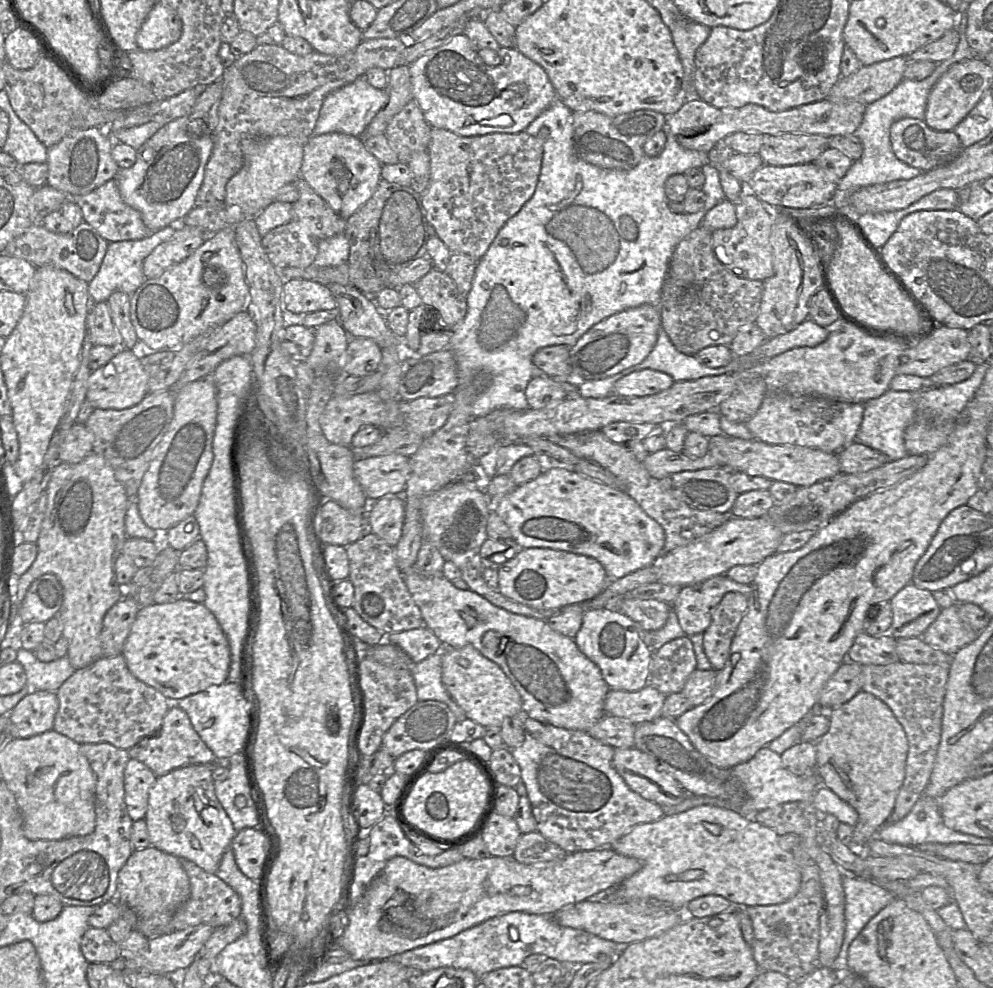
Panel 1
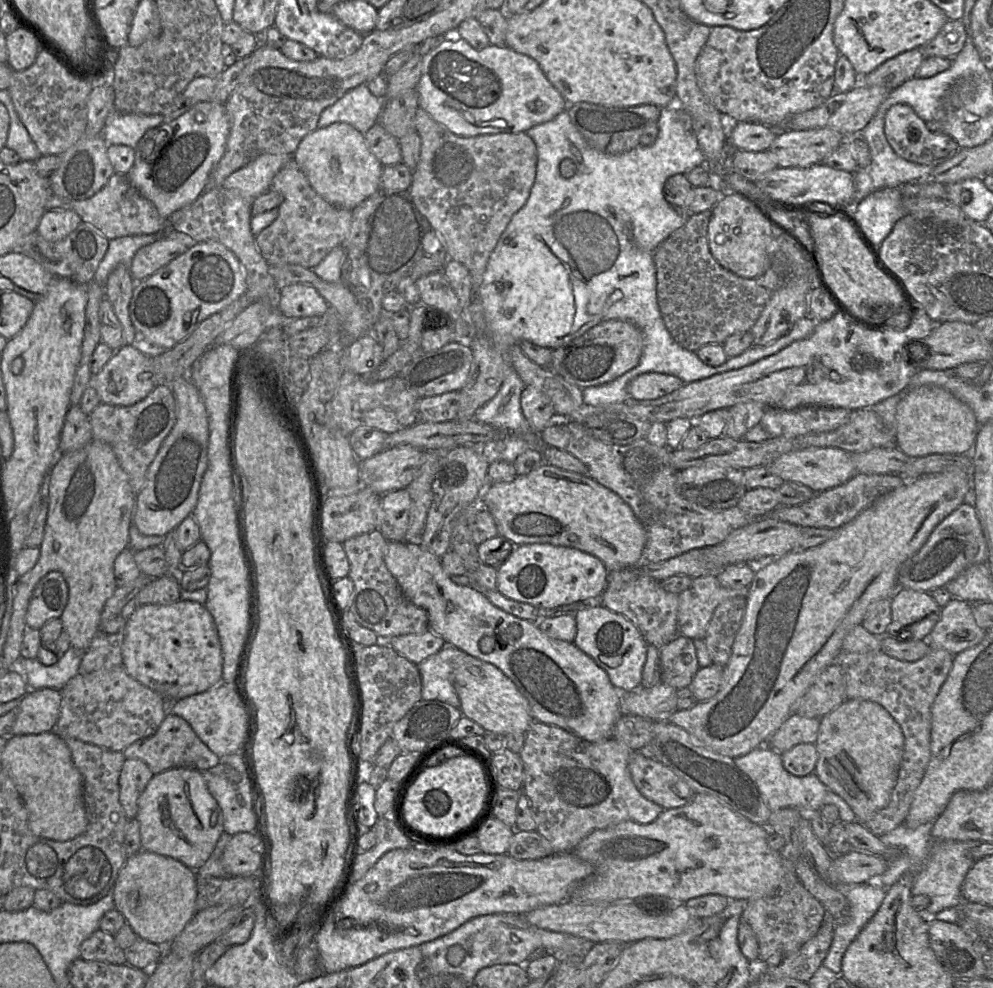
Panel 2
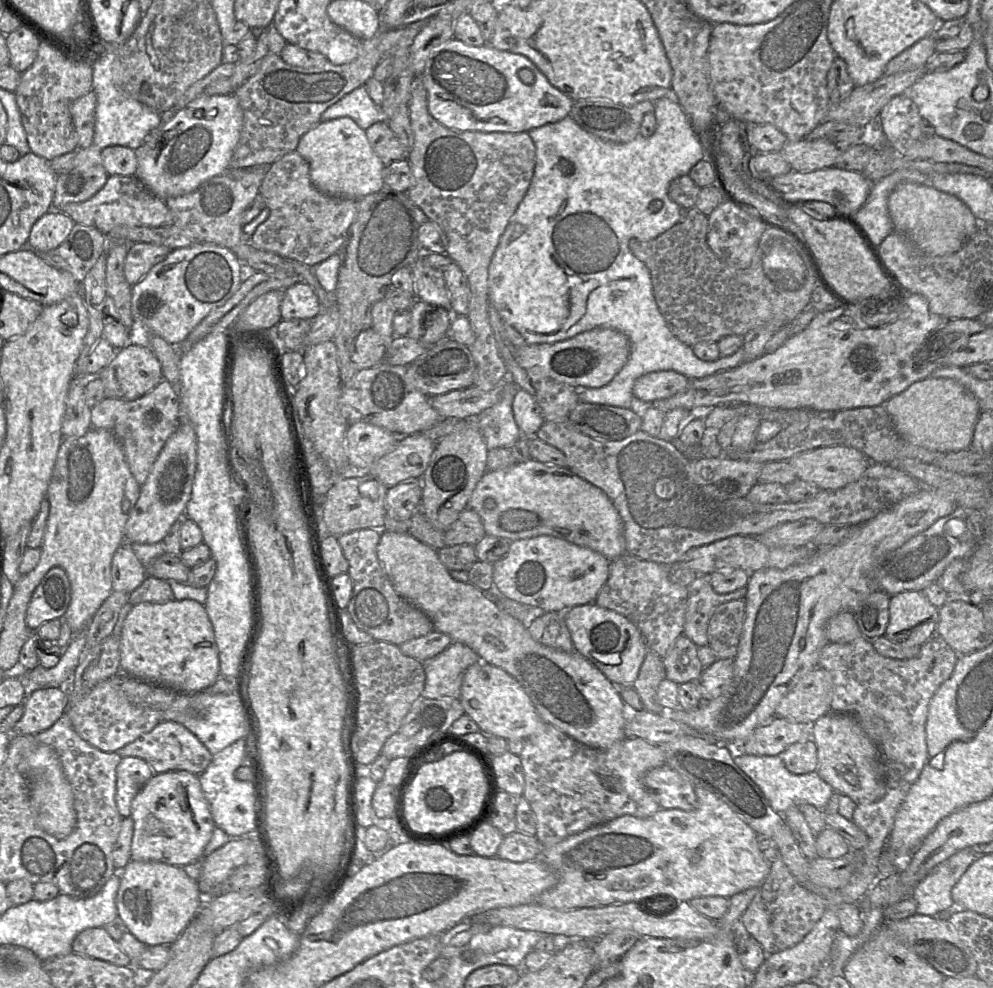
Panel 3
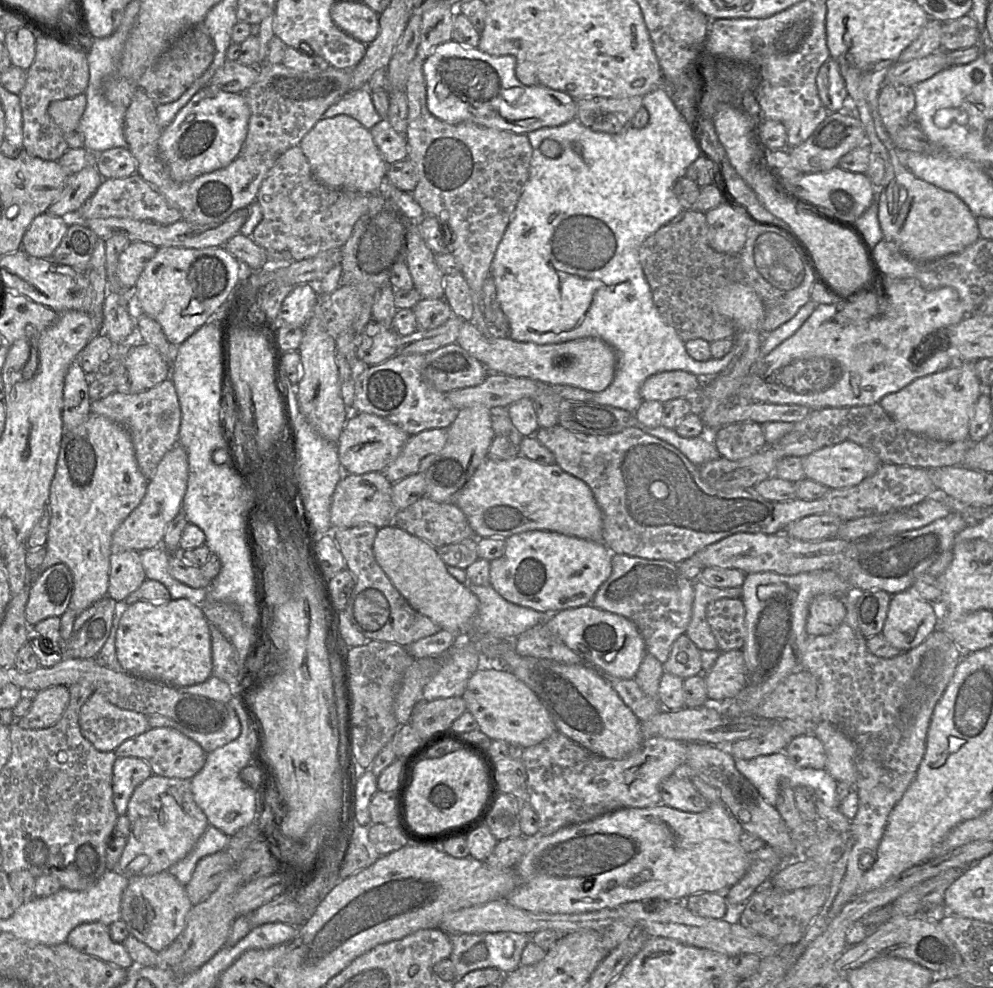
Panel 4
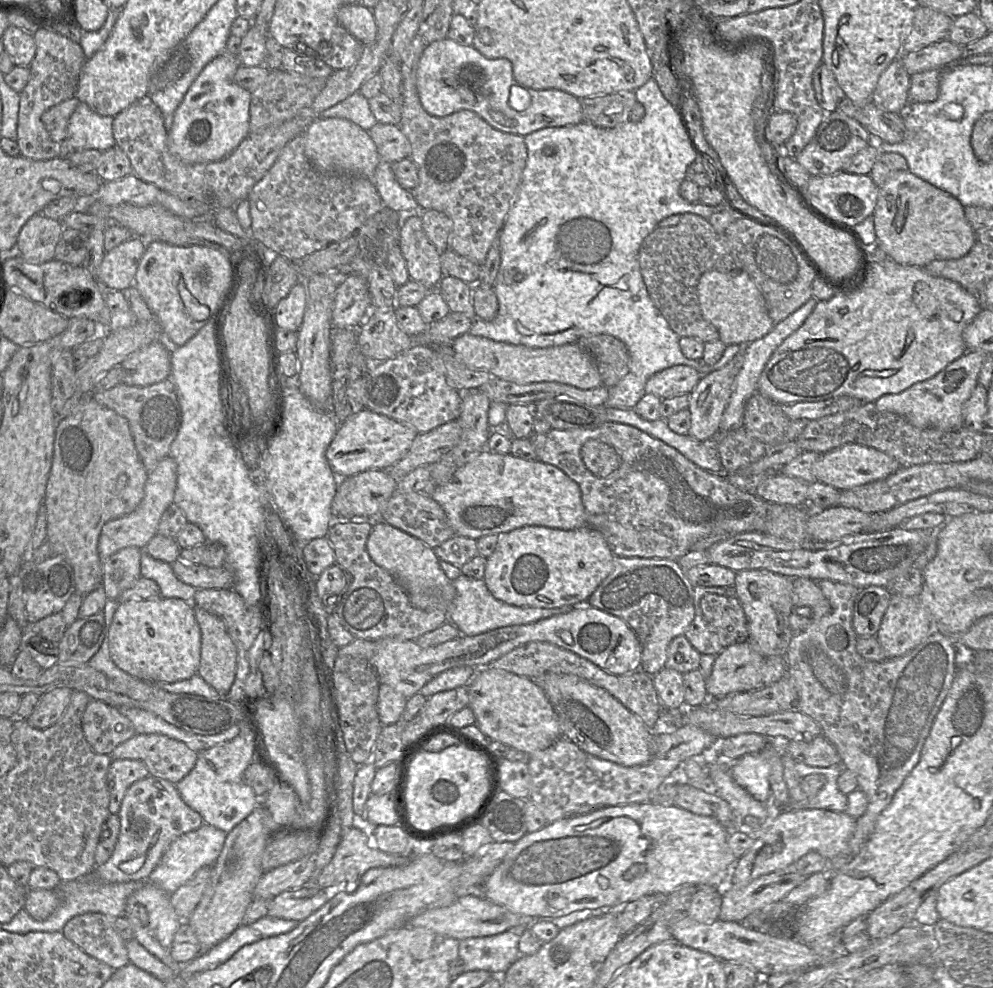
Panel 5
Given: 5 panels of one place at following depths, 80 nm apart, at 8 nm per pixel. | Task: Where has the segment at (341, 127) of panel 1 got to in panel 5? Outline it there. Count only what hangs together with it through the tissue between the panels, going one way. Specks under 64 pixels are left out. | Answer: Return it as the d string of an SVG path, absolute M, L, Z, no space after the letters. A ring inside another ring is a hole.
M355 92L343 101L324 110L322 118L343 118L369 131L377 124L369 105L369 100L361 93Z

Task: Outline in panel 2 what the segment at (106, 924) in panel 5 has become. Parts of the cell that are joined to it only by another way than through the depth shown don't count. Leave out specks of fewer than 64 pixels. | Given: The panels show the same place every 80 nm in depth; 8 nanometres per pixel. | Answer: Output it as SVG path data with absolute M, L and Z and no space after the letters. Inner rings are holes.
M98 929L86 938L80 946L80 958L87 961L102 961L111 964L125 964L124 951L109 933Z

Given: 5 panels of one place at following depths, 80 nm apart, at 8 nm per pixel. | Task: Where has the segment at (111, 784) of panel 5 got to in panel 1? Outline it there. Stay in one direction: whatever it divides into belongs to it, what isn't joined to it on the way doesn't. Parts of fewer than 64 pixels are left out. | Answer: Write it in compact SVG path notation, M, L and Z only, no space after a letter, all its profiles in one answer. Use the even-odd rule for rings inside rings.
M131 759L124 769L124 801L133 821L145 818L149 790L156 782L156 775L142 762Z

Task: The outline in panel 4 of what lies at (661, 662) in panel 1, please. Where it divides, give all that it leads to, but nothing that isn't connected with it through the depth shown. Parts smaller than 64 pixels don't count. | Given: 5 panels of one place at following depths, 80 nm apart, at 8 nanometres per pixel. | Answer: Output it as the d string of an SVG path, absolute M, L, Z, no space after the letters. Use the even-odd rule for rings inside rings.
M683 634L671 646L669 658L664 662L664 673L676 675L683 680L702 674L701 650Z

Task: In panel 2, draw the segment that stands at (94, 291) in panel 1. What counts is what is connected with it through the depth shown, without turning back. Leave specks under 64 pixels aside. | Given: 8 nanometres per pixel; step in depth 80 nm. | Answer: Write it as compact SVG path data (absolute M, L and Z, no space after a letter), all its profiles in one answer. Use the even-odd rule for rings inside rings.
M148 234L148 235L133 235L133 236L124 236L115 238L109 241L108 249L99 263L99 266L94 275L94 281L105 288L105 284L107 282L109 274L119 265L124 265L128 267L130 271L131 262L133 260L134 255L136 252L151 243L154 243L159 239L160 234Z

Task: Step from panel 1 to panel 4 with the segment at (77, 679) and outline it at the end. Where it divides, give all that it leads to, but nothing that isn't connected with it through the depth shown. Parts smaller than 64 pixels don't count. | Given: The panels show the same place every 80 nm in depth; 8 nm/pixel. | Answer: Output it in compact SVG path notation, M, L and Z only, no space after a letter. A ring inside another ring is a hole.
M93 692L79 713L82 735L101 752L112 752L126 740L150 729L147 716L121 709Z

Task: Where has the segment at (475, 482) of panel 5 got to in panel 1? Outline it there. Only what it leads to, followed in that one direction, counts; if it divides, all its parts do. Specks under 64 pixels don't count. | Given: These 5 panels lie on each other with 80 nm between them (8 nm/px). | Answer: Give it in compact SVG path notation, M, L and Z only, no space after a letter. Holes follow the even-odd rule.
M552 462L549 463L537 478L517 486L512 493L495 502L492 505L491 511L495 512L506 523L511 531L512 540L519 548L549 548L594 558L604 567L609 579L619 579L634 571L652 565L662 555L665 544L665 532L662 526L648 516L638 503L626 492L611 488L597 480L580 475L571 469L571 467L552 465Z

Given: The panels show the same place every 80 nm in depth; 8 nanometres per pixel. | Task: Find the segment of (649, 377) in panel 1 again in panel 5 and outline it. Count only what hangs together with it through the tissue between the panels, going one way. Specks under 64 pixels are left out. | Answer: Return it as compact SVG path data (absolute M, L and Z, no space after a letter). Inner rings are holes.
M675 365L652 375L645 384L645 393L660 399L690 394L702 375L688 365Z

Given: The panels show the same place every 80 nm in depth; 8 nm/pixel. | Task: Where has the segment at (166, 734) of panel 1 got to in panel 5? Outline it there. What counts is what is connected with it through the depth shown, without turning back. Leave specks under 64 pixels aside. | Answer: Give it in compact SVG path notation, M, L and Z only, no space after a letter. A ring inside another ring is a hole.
M135 734L110 753L112 761L141 760L150 776L173 784L193 769L197 756L183 742L159 734Z

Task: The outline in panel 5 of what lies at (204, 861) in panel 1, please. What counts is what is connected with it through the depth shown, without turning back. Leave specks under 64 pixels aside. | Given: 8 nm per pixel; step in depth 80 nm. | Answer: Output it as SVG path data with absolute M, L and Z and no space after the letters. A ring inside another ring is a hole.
M150 775L130 786L117 815L120 830L115 849L107 862L90 872L106 883L146 881L176 838L204 824L201 815L182 800L175 784Z

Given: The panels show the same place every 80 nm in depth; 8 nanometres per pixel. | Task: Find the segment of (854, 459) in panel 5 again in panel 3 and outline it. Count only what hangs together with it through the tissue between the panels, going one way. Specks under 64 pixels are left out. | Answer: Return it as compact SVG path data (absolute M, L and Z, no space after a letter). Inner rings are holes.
M828 446L799 453L787 460L797 478L813 483L821 490L836 490L857 481L872 463L857 449L847 446Z

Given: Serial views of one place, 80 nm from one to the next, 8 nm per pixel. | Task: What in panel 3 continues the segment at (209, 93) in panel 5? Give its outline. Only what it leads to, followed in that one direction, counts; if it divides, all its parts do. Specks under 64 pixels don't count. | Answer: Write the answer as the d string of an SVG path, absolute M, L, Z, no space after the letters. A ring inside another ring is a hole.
M234 94L200 97L178 110L168 121L150 132L136 150L138 177L162 200L191 193L208 179L229 170L233 153L238 145L243 126L243 111Z

